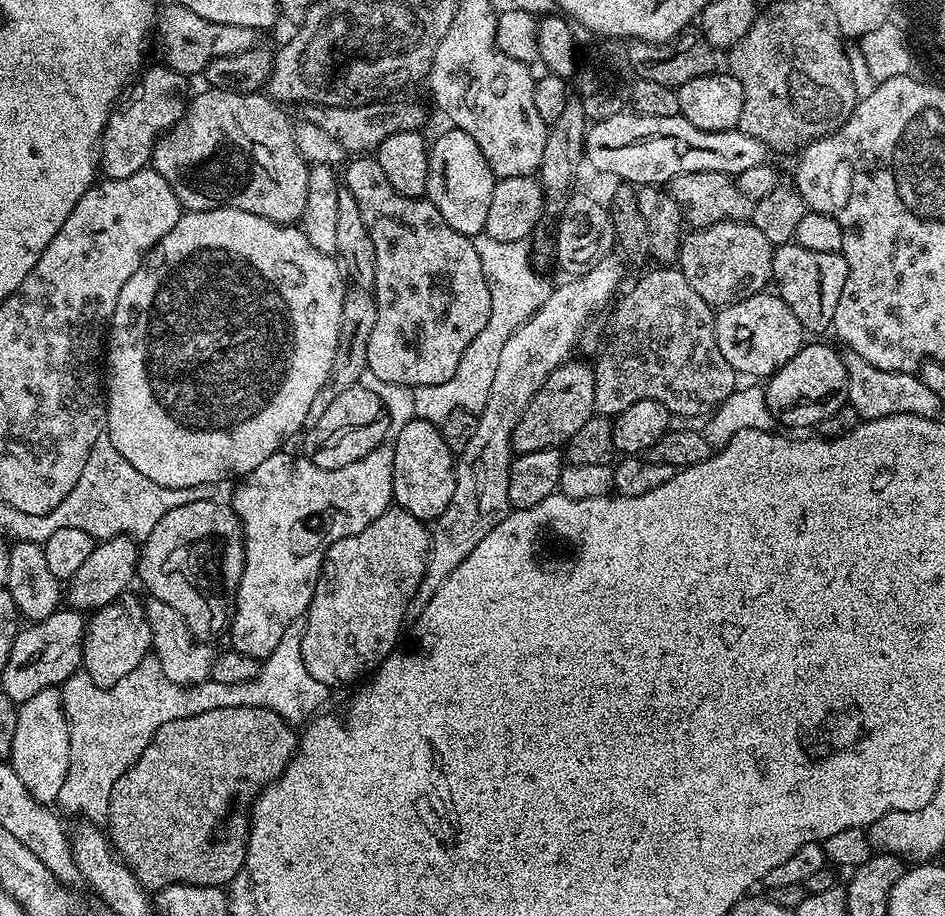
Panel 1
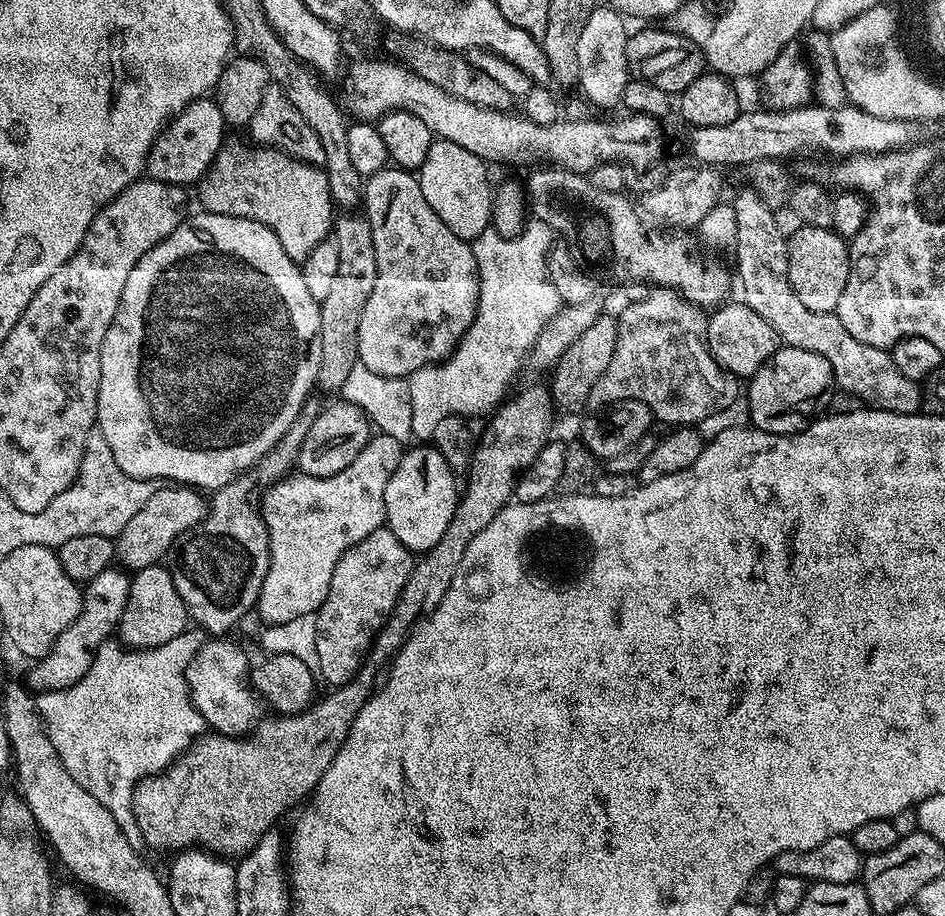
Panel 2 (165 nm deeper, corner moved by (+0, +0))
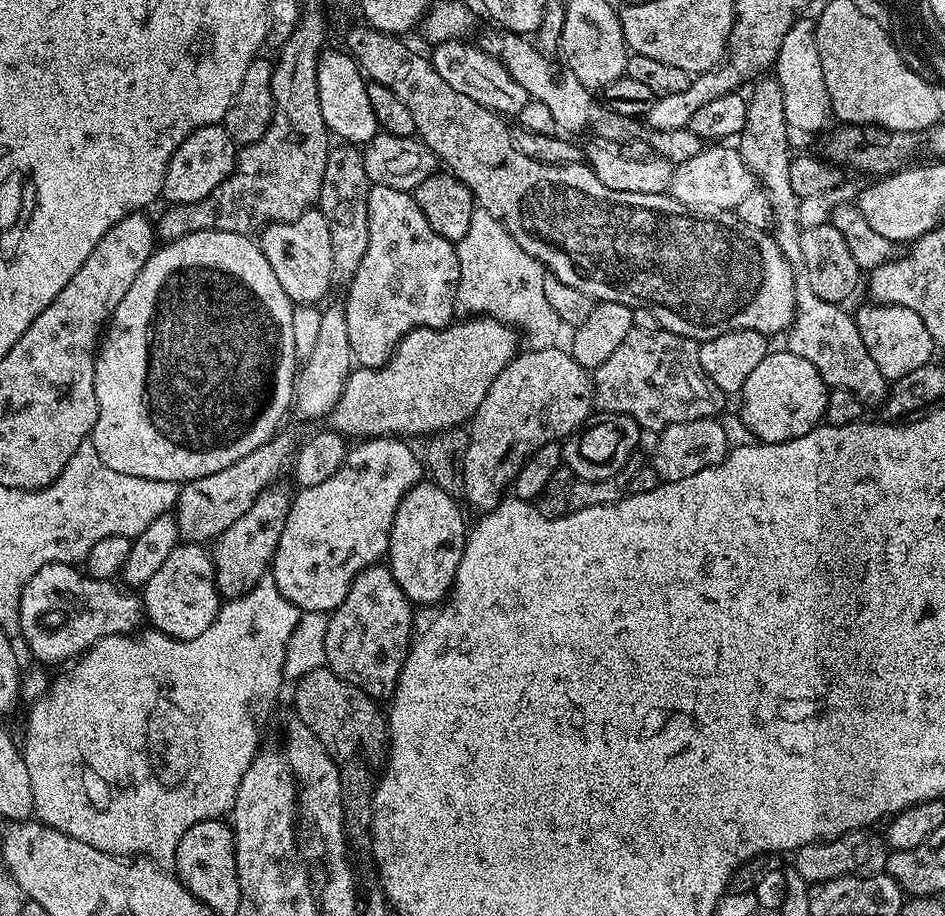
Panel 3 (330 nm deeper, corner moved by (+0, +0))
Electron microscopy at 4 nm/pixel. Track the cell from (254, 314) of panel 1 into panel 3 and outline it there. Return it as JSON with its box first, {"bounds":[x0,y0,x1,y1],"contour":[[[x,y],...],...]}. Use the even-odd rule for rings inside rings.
{"bounds":[90,230,298,482],"contour":[[[198,230],[194,234],[186,234],[157,247],[146,266],[142,266],[138,278],[134,278],[134,286],[126,290],[126,298],[118,302],[96,353],[98,422],[90,439],[98,450],[98,458],[102,458],[102,462],[110,466],[110,470],[118,470],[122,474],[187,482],[206,474],[214,474],[218,470],[226,470],[226,466],[238,462],[238,458],[246,458],[246,454],[258,450],[263,443],[276,435],[284,415],[290,412],[294,404],[298,357],[294,346],[293,307],[292,300],[286,290],[282,290],[270,262],[266,262],[266,254],[262,254],[259,243],[252,236],[219,230]]]}

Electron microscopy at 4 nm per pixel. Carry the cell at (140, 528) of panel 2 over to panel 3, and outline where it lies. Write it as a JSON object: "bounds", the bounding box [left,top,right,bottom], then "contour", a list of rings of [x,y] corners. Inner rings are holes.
{"bounds":[174,432,296,542],"contour":[[[278,432],[258,450],[246,454],[246,458],[238,458],[238,462],[226,466],[226,470],[187,481],[181,487],[174,507],[181,537],[188,542],[212,542],[230,530],[230,526],[234,526],[234,522],[238,522],[238,518],[242,518],[242,514],[254,506],[258,494],[262,494],[281,477],[282,468],[285,469],[291,463],[295,452],[296,441]]]}

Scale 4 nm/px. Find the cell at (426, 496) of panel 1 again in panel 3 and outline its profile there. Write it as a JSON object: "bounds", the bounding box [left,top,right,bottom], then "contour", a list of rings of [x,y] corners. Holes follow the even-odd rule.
{"bounds":[386,482,466,605],"contour":[[[421,482],[405,494],[394,514],[386,564],[413,605],[439,605],[456,582],[466,539],[465,509],[456,504],[457,497],[446,494],[446,490],[431,482]]]}

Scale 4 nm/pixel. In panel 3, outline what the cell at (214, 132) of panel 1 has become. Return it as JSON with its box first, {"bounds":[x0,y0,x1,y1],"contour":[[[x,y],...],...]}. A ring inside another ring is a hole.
{"bounds":[258,210,334,306],"contour":[[[319,210],[306,211],[288,224],[269,224],[259,233],[258,243],[293,305],[316,306],[325,299],[323,296],[327,294],[328,287],[334,284],[334,277],[330,226],[326,226],[326,218]]]}

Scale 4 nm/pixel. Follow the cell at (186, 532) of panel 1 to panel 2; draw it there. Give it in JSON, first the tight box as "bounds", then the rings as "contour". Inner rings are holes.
{"bounds":[170,398,321,634],"contour":[[[310,398],[306,401],[290,430],[282,434],[278,443],[258,463],[252,465],[242,475],[234,477],[226,486],[211,493],[208,516],[197,528],[180,537],[172,549],[170,567],[174,586],[178,586],[178,594],[182,594],[182,602],[188,608],[189,617],[195,623],[197,620],[208,634],[228,634],[226,632],[230,631],[248,611],[251,613],[255,609],[256,599],[262,590],[262,582],[266,582],[266,570],[270,566],[270,538],[266,522],[260,513],[262,490],[271,488],[277,480],[284,479],[297,467],[302,442],[306,434],[310,434],[310,426],[315,422],[320,410],[321,405],[315,404],[315,399]]]}

